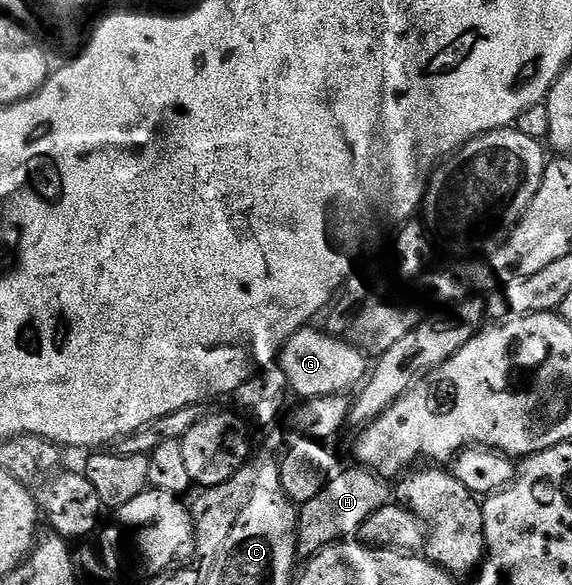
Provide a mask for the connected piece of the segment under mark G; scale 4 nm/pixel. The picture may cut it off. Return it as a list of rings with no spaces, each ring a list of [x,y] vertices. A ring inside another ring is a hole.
[[[316,326],[296,331],[278,357],[278,367],[286,374],[289,389],[304,400],[312,400],[315,396],[342,396],[351,393],[351,388],[359,389],[369,375],[370,360],[355,343],[345,340],[335,340],[319,332]]]

